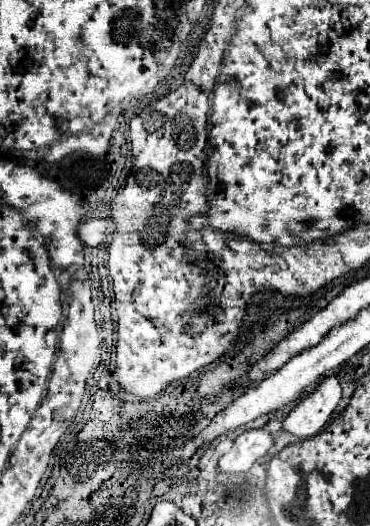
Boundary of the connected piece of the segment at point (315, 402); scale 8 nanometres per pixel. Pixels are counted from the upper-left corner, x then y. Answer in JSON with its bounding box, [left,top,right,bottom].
[284,375,342,437]

